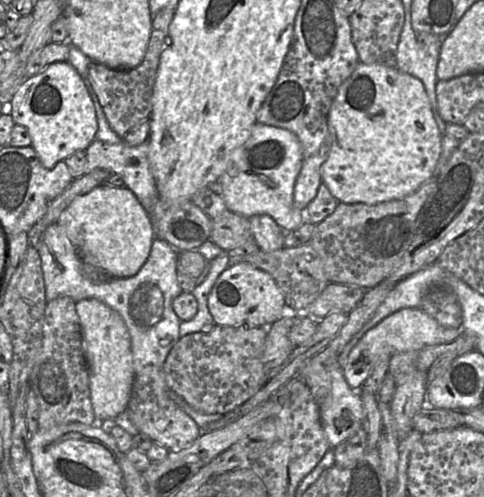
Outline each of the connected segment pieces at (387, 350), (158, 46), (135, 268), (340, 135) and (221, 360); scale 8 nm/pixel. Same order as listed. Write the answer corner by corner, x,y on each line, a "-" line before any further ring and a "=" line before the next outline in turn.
405,308
389,315
370,329
350,351
343,373
351,389
359,391
380,356
421,350
427,346
454,341
463,332
462,328
445,328
420,308
=
162,9
152,18
152,31
143,62
130,70
111,69
103,64
91,62
89,82
98,98
110,128
122,139
138,123
149,120
152,112
154,85
160,58
169,41
169,27
174,10
=
104,184
77,197
61,213
57,224
64,228
82,262
101,268
115,278
136,275
146,262
155,239
148,213
126,187
=
359,62
352,74
341,84
331,104
328,113
328,129
330,148
327,159
321,166
321,179
338,203
376,205
406,197
433,176
442,151
442,135
433,117
430,101
423,83
416,77
399,71
394,65
363,64
=
216,325
209,334
180,337
162,367
169,389
205,414
226,414
243,405
265,381
262,356
267,334
265,327

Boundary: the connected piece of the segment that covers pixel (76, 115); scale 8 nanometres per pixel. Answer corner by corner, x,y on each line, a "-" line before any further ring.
67,61
55,62
41,72
25,78
4,109
15,124
24,126
42,165
52,169
73,153
86,151
95,140
98,121
93,100
76,69

